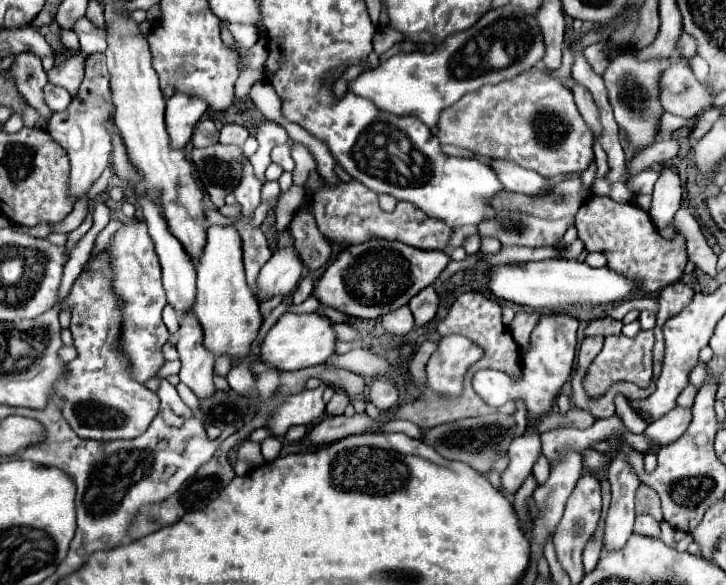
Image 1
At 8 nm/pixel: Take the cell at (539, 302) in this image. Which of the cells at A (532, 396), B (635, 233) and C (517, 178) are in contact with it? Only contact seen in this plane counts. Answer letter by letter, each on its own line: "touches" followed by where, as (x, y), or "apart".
A: touches (551, 312)
B: touches (623, 275)
C: apart

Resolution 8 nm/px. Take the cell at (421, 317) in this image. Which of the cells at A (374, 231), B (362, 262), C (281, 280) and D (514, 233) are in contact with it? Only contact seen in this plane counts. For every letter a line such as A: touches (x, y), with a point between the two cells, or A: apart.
A: apart
B: touches (419, 291)
C: apart
D: apart

